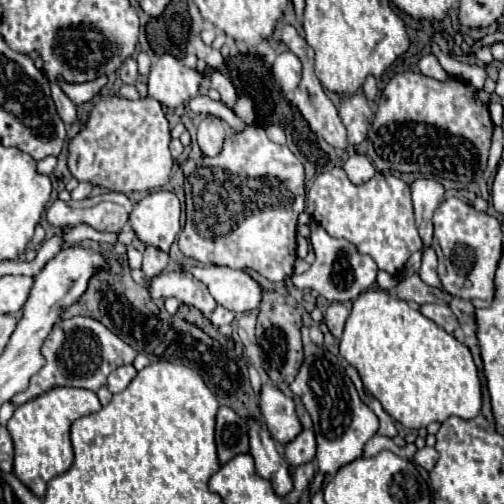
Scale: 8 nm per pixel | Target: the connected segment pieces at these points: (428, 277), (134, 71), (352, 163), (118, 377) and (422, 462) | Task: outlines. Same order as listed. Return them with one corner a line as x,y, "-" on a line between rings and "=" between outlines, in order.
430,247
430,249
424,249
422,267
420,267
418,275
420,275
420,279
422,279
424,283
428,283
428,285
432,285
432,287
442,289
440,279
438,279
438,275
436,275
436,253
432,251
432,247
=
128,57
124,63
122,63
122,67
120,67
120,79
124,81
124,83
134,83
136,79
138,79
138,67
136,67
136,59
134,57
=
352,155
352,157
348,157
346,163
344,163
344,171
346,171
348,179
354,185
362,185
362,183
370,181
376,175
374,165
364,155
=
122,365
118,369
114,369
110,375
108,375
108,389
110,393
120,393
128,387
128,383
134,379
136,375
136,369
134,365
=
424,447
424,449
418,449
418,451
416,451
416,455
414,455
412,461
414,461
416,465
424,467
426,471
432,471
434,465
436,465
436,461
438,461
438,453
436,453
434,447

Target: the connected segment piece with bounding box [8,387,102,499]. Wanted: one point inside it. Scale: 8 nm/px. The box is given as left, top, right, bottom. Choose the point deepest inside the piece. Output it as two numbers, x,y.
40,429

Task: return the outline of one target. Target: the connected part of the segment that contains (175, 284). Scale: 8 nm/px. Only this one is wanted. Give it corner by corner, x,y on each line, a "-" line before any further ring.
178,269
178,271
164,271
160,275
156,275
148,285
146,285
148,293
152,299
168,299
168,297
176,297
178,301
192,305
196,309
200,309
206,317
210,317
210,313
216,309
216,301
210,295
208,287
204,283
200,283
198,279
194,279
188,271

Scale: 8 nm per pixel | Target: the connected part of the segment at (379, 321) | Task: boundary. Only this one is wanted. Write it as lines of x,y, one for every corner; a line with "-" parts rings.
382,289
366,291
354,301
340,339
340,355
360,373
364,387
382,403
386,413
404,427
420,429
434,421
442,423
452,415
460,419
474,419
480,413
482,391
470,349
434,321
418,313
418,309

